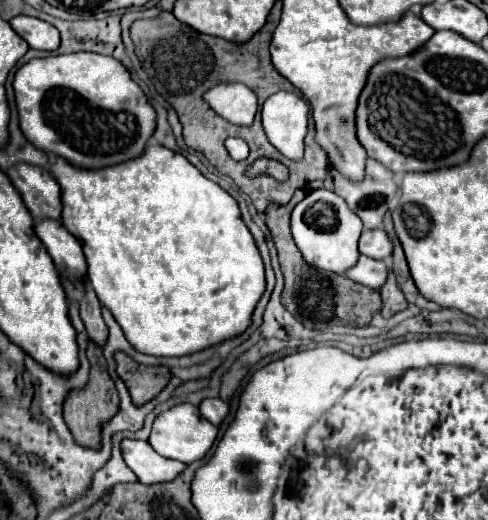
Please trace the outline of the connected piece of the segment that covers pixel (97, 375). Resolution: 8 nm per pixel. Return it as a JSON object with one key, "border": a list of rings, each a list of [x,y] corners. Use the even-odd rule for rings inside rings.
{"border":[[[90,342],[88,346],[88,358],[92,364],[90,370],[90,382],[84,390],[74,390],[68,394],[66,402],[64,402],[64,420],[76,440],[76,444],[84,446],[84,448],[92,448],[92,450],[100,450],[102,446],[102,426],[106,422],[110,422],[118,410],[120,410],[120,398],[118,398],[118,390],[114,386],[114,380],[108,374],[106,368],[106,360],[100,352],[100,348],[96,344]]]}

